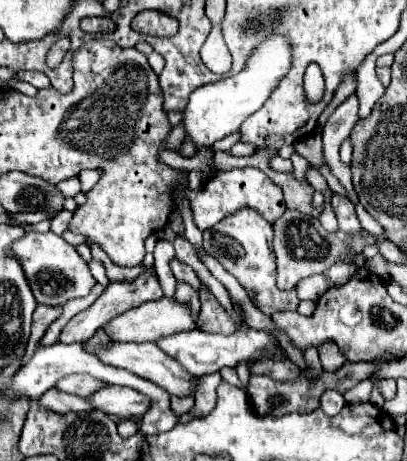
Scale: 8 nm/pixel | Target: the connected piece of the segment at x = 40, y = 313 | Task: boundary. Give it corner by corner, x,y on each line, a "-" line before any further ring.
37,306
37,310
33,312
33,330
31,330
31,338
29,338
29,344
27,344
27,350
25,350
25,356
21,360
21,364
25,364
25,360
29,360
29,356
33,356
41,336
47,332
49,324
61,314
61,308
49,308
49,306

